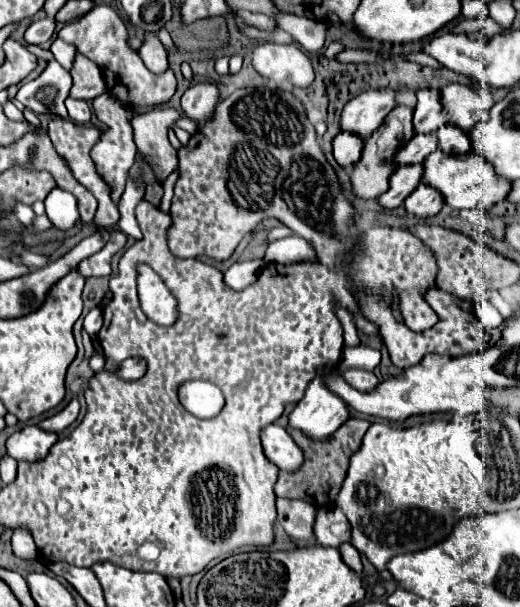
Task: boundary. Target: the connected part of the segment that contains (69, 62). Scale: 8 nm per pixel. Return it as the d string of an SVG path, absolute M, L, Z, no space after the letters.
M57 38L57 40L51 44L51 52L55 54L55 60L61 62L67 70L73 66L73 60L75 60L75 54L77 54L77 50L73 48L73 44L67 44L67 42L63 42L61 38Z

